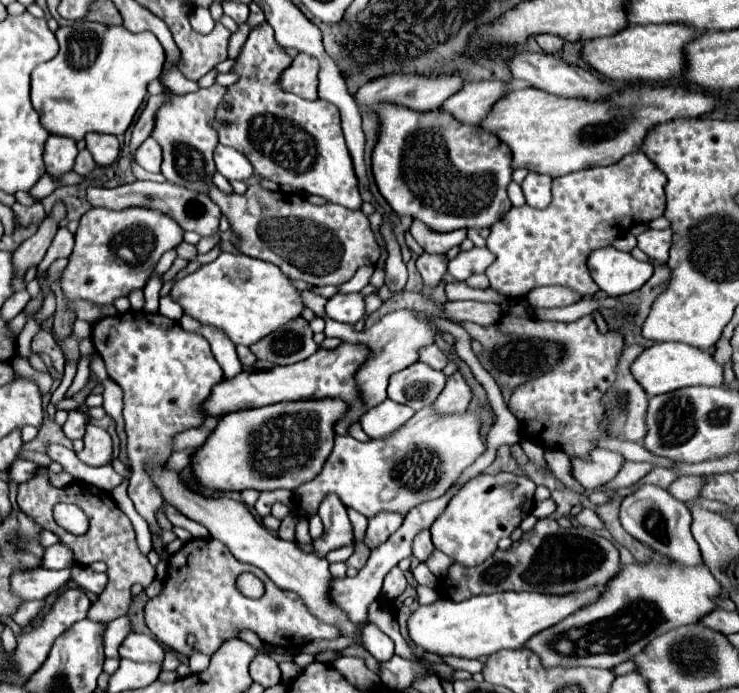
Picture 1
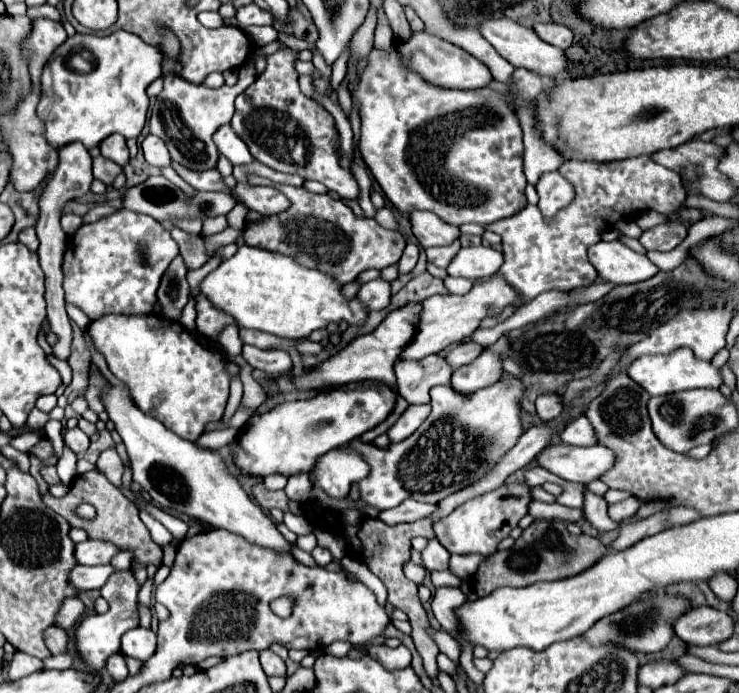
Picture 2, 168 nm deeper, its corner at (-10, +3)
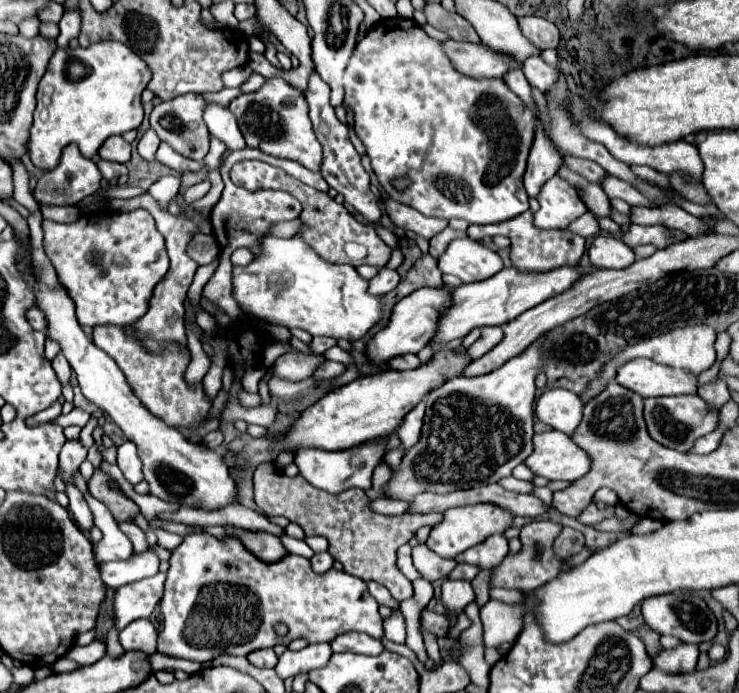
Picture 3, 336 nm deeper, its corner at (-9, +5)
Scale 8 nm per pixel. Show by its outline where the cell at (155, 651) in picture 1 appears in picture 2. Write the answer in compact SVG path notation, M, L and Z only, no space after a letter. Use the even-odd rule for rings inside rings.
M134 627L130 629L130 633L122 635L122 653L126 653L128 657L146 661L148 657L152 657L156 651L156 633L152 629L144 629L144 627Z

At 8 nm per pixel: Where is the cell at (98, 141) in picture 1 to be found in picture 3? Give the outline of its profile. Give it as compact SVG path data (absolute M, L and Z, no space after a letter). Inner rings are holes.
M113 135L101 145L99 155L101 155L101 159L107 159L107 161L127 163L131 159L131 145L127 141L123 141L123 137Z

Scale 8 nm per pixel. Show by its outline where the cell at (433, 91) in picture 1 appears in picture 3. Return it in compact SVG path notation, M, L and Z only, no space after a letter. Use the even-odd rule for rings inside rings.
M443 41L443 51L453 61L451 65L473 79L497 79L509 67L513 67L513 59L485 47L485 45L475 45L475 43L459 43L459 41Z

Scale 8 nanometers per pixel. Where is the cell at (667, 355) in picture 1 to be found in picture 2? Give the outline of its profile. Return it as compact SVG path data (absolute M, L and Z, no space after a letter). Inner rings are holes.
M676 349L670 355L644 355L628 367L628 377L632 381L636 381L640 387L644 387L652 397L678 393L678 391L686 391L686 389L698 389L698 387L718 389L722 385L720 371L710 361L696 359L690 349Z

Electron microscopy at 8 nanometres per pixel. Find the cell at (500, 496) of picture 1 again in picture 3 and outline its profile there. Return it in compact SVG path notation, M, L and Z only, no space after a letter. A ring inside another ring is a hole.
M477 503L477 505L467 505L467 507L455 507L455 509L447 509L443 513L443 521L437 523L431 529L431 535L427 539L427 545L441 557L455 557L459 553L463 553L465 549L479 545L481 541L485 541L487 537L495 535L495 533L505 533L513 523L513 513L495 505L495 503Z

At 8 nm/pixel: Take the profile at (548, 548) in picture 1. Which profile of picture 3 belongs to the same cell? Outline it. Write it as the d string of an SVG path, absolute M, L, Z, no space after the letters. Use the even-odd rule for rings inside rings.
M543 519L543 521L531 521L521 527L521 549L517 553L509 553L501 565L491 569L491 587L503 587L503 589L519 589L519 591L531 591L535 587L545 585L549 579L557 577L559 571L565 567L567 559L559 559L553 553L553 541L561 533L561 525Z

